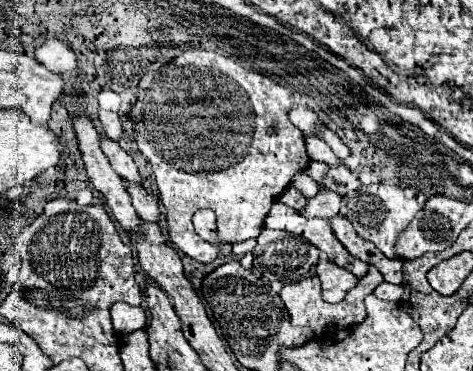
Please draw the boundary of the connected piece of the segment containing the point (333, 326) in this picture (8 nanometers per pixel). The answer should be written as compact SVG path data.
M370 267L368 269L368 275L362 277L358 281L358 285L348 291L346 299L340 303L340 305L332 305L332 303L326 303L322 301L320 297L320 279L318 277L310 277L310 279L304 279L300 283L290 283L290 285L284 285L282 291L280 291L280 297L290 313L290 321L292 325L300 325L300 327L312 327L316 331L316 338L323 339L336 334L341 329L346 329L354 323L362 323L366 319L366 309L364 309L364 297L370 295L380 283L382 283L382 273L376 269L376 267Z

